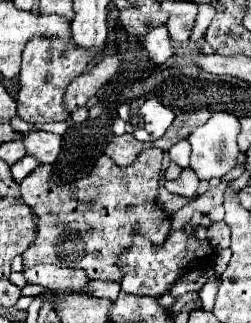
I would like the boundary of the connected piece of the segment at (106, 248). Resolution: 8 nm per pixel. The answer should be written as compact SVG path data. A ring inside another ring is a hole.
M157 147L145 149L137 163L129 167L117 167L113 159L107 155L99 157L93 171L77 179L69 185L55 185L51 183L51 165L41 165L33 175L23 179L21 195L25 203L33 209L39 221L39 233L35 241L29 245L29 249L23 253L23 265L33 267L39 263L51 263L59 267L71 267L85 271L87 279L99 279L99 281L121 281L123 273L117 267L119 255L127 251L133 245L133 237L141 235L143 239L151 241L155 247L161 247L165 243L165 235L171 231L171 215L167 215L161 205L157 203L157 187L159 187L159 171L161 171L163 151Z

